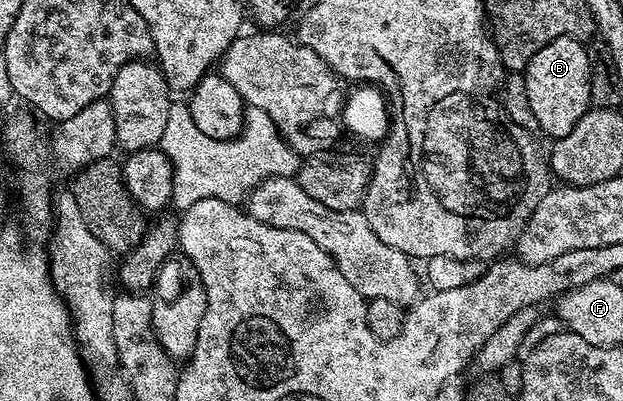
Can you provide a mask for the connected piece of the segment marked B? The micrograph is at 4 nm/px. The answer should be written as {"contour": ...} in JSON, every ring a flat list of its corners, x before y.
{"contour":[[560,36,547,42,543,50,533,55,531,62,523,69,523,75,535,122,539,122,541,132,550,138,569,134,591,107,591,66,587,62,587,50,582,41]]}

